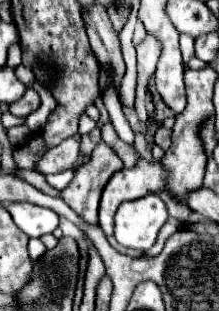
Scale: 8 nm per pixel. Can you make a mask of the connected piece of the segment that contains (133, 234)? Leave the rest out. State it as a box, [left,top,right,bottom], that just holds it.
[114,193,166,251]

